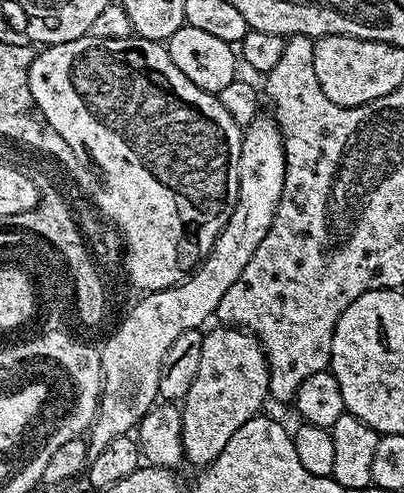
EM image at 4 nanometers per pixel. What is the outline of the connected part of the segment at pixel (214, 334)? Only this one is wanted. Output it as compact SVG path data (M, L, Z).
M215 326L204 335L201 367L197 369L197 378L193 378L193 386L189 386L189 394L181 402L183 455L189 464L213 463L217 454L225 450L229 438L264 411L263 403L268 403L271 391L270 377L267 355L250 332L234 326Z

